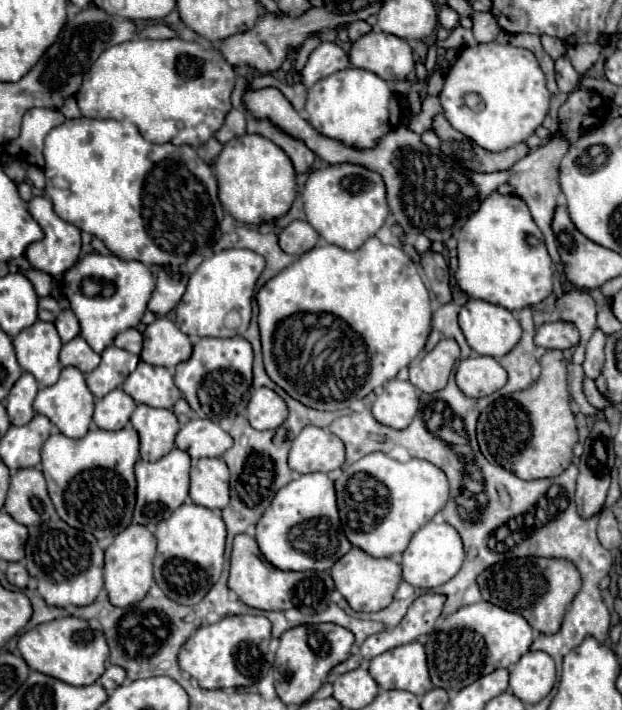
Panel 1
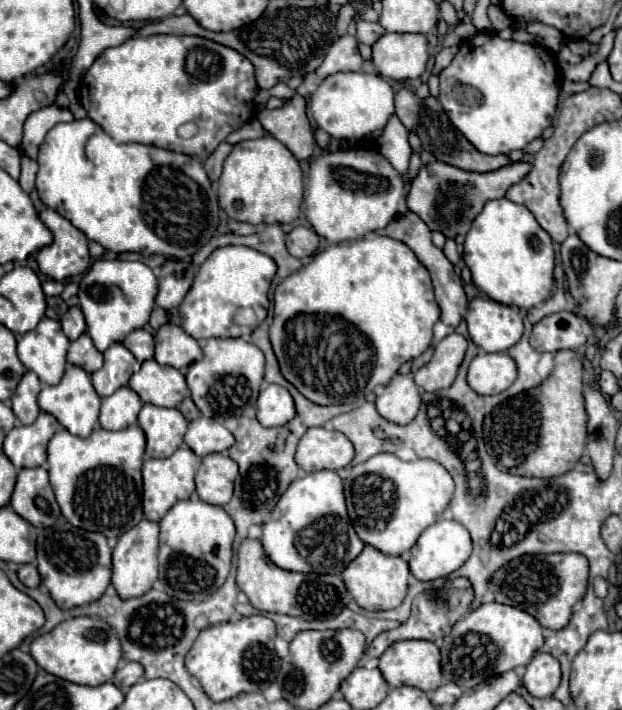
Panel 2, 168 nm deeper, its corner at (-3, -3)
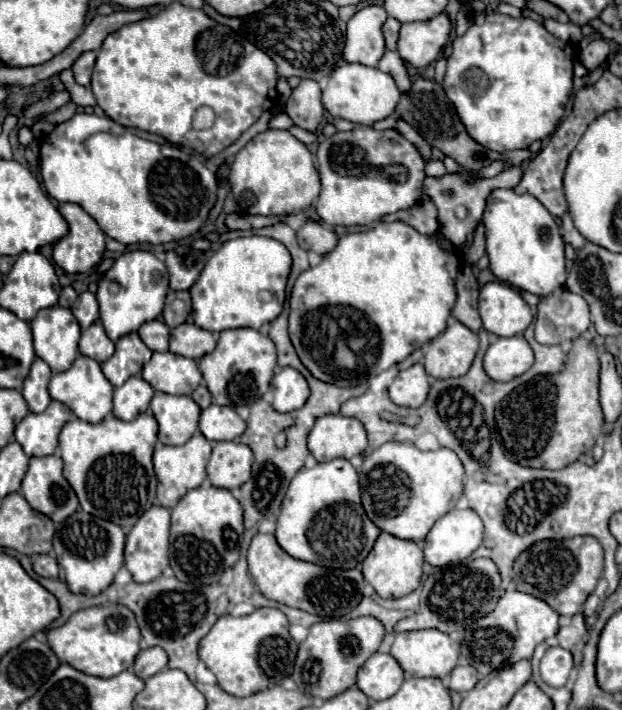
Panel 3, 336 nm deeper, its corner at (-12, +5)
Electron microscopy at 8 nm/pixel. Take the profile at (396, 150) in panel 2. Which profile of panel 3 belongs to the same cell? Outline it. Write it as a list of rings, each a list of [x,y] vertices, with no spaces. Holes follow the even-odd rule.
[[[384,51],[382,59],[378,61],[378,69],[384,71],[384,73],[390,73],[402,93],[408,93],[410,91],[410,79],[406,75],[404,61],[400,59],[400,55],[396,51]]]

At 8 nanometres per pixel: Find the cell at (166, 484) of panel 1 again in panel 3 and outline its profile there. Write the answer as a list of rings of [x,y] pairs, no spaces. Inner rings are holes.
[[[196,433],[188,443],[180,445],[180,447],[158,447],[154,451],[154,471],[156,471],[156,479],[158,479],[158,503],[162,507],[172,509],[190,489],[196,489],[204,483],[206,479],[206,463],[210,459],[212,453],[212,443],[202,435]]]

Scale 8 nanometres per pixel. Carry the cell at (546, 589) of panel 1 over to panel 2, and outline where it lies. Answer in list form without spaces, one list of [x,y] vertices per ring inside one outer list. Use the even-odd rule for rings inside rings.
[[[579,553],[523,555],[509,561],[493,575],[495,601],[533,615],[547,629],[563,629],[571,619],[571,607],[587,593],[589,561]]]

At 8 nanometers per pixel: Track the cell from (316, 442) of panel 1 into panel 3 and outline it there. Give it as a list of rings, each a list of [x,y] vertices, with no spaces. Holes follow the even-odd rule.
[[[324,415],[316,419],[308,435],[308,449],[316,461],[332,461],[336,457],[350,459],[360,455],[366,445],[364,425],[344,415]]]

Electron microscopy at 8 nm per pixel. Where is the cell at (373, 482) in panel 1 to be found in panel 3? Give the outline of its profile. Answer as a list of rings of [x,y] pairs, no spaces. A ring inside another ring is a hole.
[[[390,441],[364,459],[358,475],[368,519],[372,519],[380,531],[420,543],[434,521],[454,509],[462,493],[464,467],[452,449],[420,451],[412,443]]]

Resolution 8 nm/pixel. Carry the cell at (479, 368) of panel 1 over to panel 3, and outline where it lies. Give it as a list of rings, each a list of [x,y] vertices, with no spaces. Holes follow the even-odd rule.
[[[500,337],[484,355],[484,371],[492,381],[506,383],[526,373],[534,363],[534,353],[524,337]]]

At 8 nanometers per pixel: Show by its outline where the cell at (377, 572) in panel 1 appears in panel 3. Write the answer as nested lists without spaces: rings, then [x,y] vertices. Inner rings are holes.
[[[382,533],[380,539],[376,539],[372,547],[372,555],[368,555],[368,559],[364,559],[362,563],[362,575],[382,599],[396,599],[396,597],[404,597],[412,593],[414,589],[418,589],[420,575],[422,575],[422,563],[424,563],[424,555],[418,543],[398,539],[390,533]]]

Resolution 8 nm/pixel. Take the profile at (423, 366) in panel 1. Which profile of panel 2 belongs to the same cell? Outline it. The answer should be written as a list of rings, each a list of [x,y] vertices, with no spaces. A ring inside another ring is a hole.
[[[449,333],[437,347],[427,365],[415,373],[415,383],[425,391],[447,389],[457,377],[459,365],[467,351],[467,339],[459,333]]]

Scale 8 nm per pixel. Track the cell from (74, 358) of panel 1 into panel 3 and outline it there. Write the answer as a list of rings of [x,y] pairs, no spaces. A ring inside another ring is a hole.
[[[100,321],[92,323],[92,327],[88,327],[86,331],[82,331],[80,353],[96,359],[98,363],[104,363],[108,357],[112,357],[114,343],[104,333],[104,327],[102,327]]]

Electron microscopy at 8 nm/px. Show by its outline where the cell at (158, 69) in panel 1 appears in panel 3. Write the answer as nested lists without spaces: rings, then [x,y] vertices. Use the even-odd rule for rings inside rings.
[[[172,3],[158,15],[124,25],[120,31],[110,33],[104,39],[92,73],[92,91],[98,105],[112,121],[160,135],[202,155],[216,155],[232,145],[264,111],[274,107],[278,99],[274,89],[276,81],[276,63],[256,45],[248,43],[248,39],[236,31],[218,25],[202,9]],[[198,107],[214,109],[216,123],[212,129],[192,129],[192,113]]]

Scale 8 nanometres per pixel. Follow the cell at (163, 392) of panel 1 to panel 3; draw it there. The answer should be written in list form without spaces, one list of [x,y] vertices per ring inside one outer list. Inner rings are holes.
[[[166,351],[152,355],[142,369],[142,379],[160,393],[192,395],[202,381],[202,373],[192,359]]]

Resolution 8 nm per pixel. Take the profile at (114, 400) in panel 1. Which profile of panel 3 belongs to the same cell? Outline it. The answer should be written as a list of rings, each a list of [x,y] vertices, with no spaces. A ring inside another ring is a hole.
[[[130,377],[124,385],[114,389],[114,417],[122,421],[132,421],[148,409],[148,403],[154,395],[154,389],[140,377]]]

